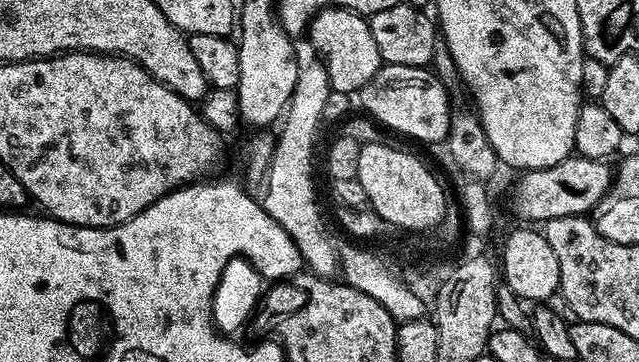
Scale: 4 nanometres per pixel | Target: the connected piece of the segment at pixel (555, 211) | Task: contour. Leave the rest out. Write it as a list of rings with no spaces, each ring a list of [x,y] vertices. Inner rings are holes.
[[[574,153],[559,161],[559,165],[524,172],[513,187],[511,209],[521,221],[533,225],[544,225],[555,217],[588,216],[608,194],[615,179],[609,165],[606,160],[588,159]]]

